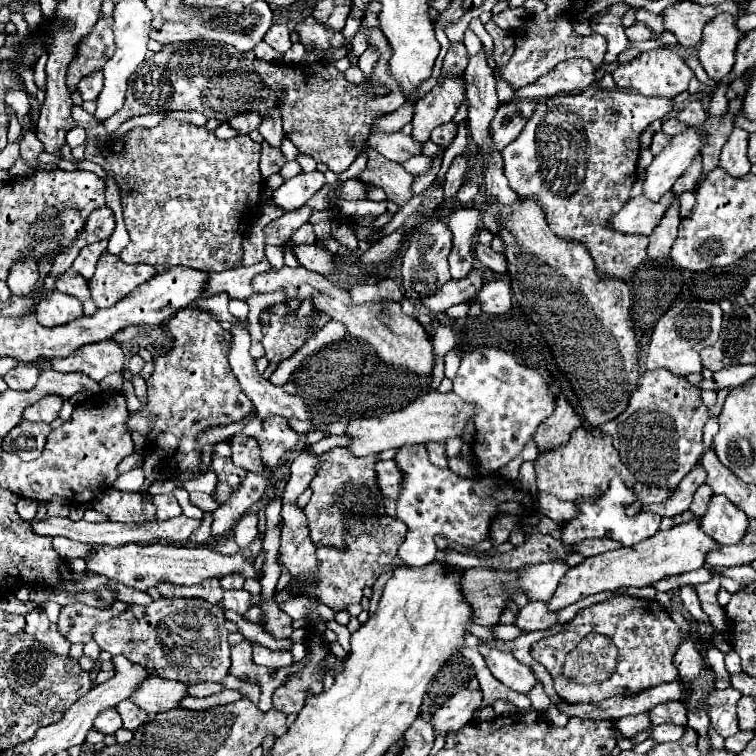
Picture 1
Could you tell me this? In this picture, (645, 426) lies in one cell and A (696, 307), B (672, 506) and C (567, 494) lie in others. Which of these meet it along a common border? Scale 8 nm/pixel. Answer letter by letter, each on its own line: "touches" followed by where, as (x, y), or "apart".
A: touches (668, 369)
B: touches (683, 477)
C: touches (615, 450)

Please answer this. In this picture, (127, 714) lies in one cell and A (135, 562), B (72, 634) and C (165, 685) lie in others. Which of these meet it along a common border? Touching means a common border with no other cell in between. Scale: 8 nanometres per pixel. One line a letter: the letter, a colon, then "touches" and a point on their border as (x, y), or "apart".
A: apart
B: apart
C: touches (139, 707)

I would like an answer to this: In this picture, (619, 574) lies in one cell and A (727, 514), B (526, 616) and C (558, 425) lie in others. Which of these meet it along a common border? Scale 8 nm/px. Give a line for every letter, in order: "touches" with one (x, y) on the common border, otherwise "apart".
A: touches (707, 533)
B: touches (550, 607)
C: apart

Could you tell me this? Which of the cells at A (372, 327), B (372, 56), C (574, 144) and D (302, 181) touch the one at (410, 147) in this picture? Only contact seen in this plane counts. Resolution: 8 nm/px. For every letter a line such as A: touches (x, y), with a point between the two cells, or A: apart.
A: apart
B: apart
C: apart
D: apart

